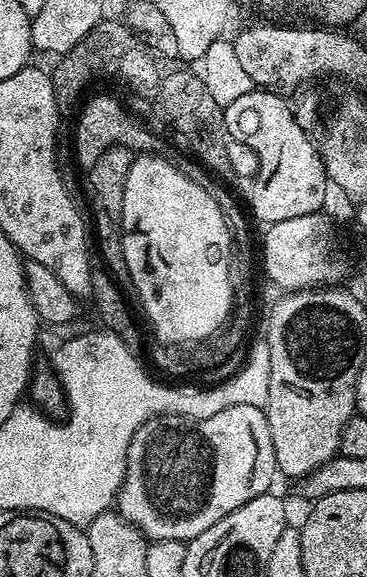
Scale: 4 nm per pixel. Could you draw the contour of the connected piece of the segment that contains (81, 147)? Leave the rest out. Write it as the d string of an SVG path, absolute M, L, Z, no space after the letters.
M90 95L88 97L90 100L84 101L84 104L86 103L85 113L77 120L77 133L73 136L73 148L77 151L77 160L82 164L82 169L88 170L95 166L95 162L99 161L99 156L109 147L126 147L134 154L161 156L164 160L174 159L175 148L172 143L166 142L158 133L146 127L132 112L127 110L126 105L116 95L105 95L109 96Z

